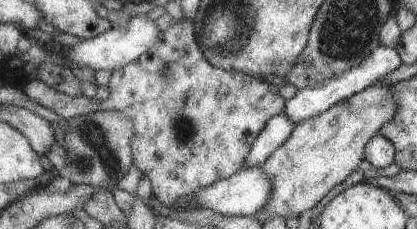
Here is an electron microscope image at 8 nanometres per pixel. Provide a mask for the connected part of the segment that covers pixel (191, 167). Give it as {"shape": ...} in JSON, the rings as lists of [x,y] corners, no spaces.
{"shape":[[[174,19],[175,23],[160,35],[156,43],[136,60],[114,72],[111,83],[111,95],[106,99],[69,97],[49,87],[39,79],[29,81],[23,91],[37,103],[53,109],[63,118],[71,120],[79,116],[94,114],[101,110],[117,110],[125,113],[134,125],[132,137],[132,163],[149,177],[152,195],[165,207],[189,210],[194,207],[193,195],[205,186],[225,180],[245,167],[260,133],[267,123],[287,107],[287,101],[279,94],[278,87],[257,76],[232,72],[214,66],[204,56],[196,40],[195,25],[186,19]]]}

